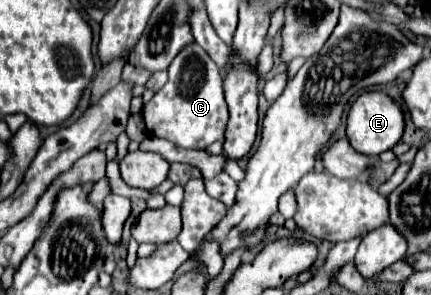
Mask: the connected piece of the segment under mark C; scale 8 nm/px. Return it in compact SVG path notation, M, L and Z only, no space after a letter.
M194 42L186 46L168 68L168 82L150 102L144 104L142 118L146 130L156 138L166 138L182 148L204 150L216 140L224 140L228 108L224 102L222 72L208 54Z

